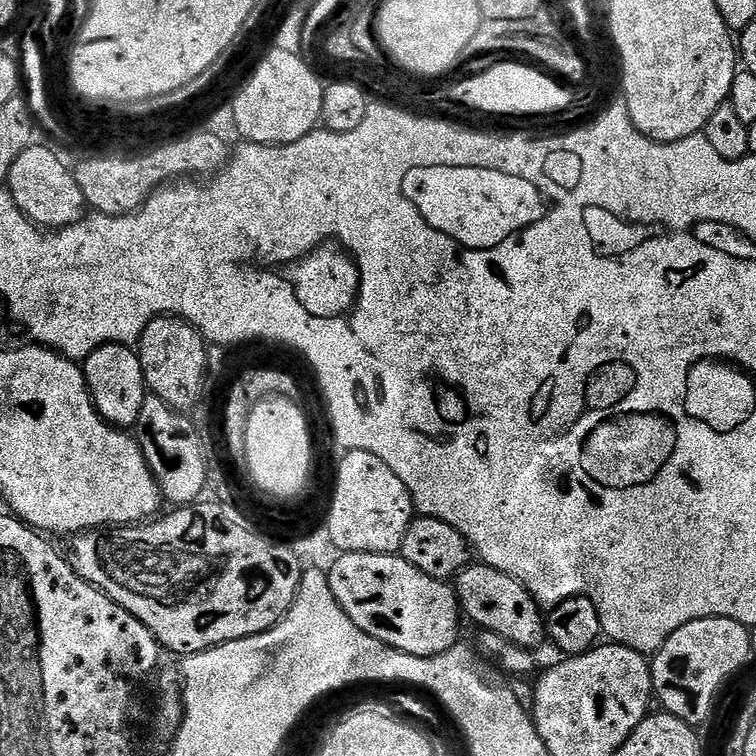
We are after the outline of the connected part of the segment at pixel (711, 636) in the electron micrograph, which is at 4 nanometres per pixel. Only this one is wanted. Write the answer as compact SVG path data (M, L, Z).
M697 616L686 626L674 630L670 638L651 657L650 667L652 670L652 691L655 699L660 700L659 707L670 713L671 716L682 718L686 723L693 726L701 726L709 723L712 716L712 703L720 692L720 687L743 666L747 660L753 659L750 648L751 634L749 629L738 622L732 616Z

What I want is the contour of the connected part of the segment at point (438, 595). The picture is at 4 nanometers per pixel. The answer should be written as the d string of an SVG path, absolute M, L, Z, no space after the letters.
M346 552L335 557L332 568L327 569L330 590L342 606L342 610L364 632L378 642L397 648L411 656L443 656L451 653L460 636L462 609L456 599L456 589L451 583L435 580L430 574L422 574L418 566L406 562L399 554L387 552Z

